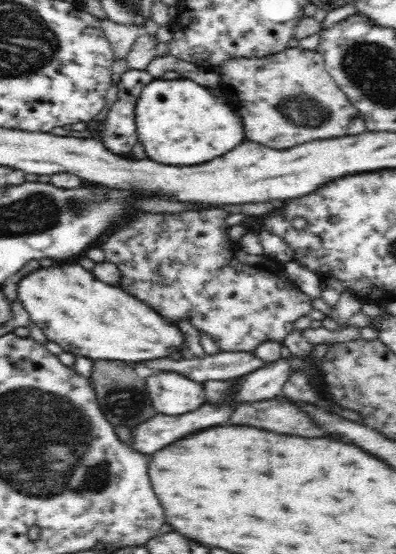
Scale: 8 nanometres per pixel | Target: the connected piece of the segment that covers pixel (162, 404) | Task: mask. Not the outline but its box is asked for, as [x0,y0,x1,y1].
[147,372,205,416]

